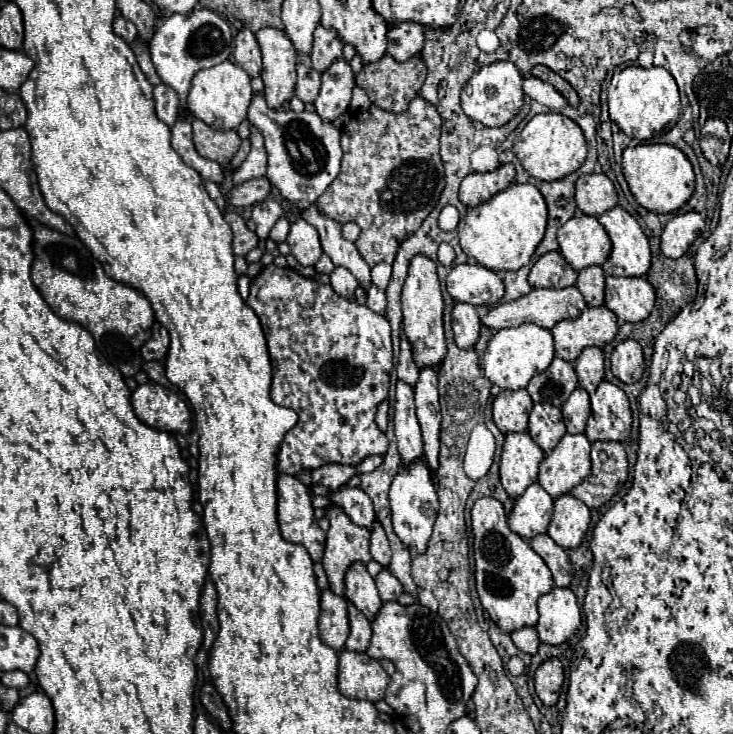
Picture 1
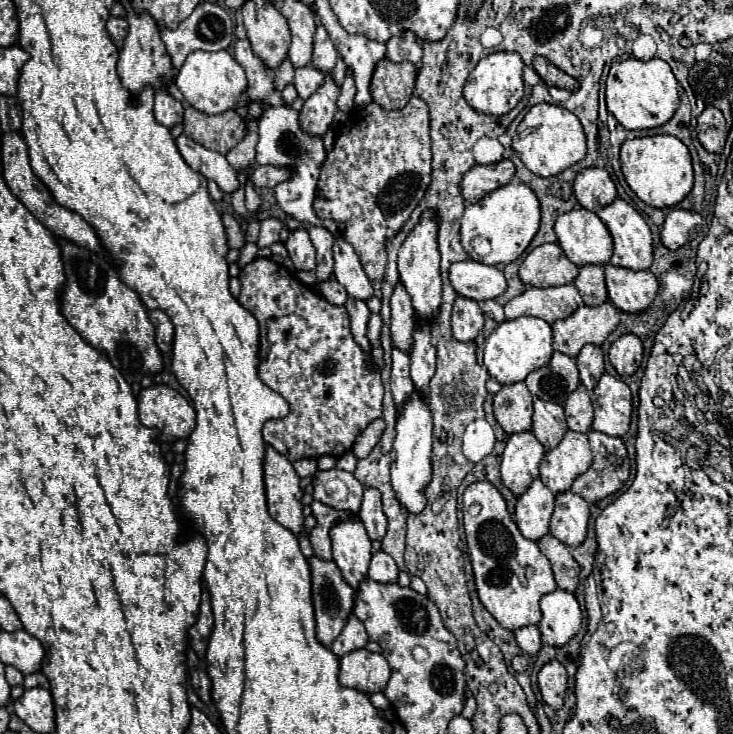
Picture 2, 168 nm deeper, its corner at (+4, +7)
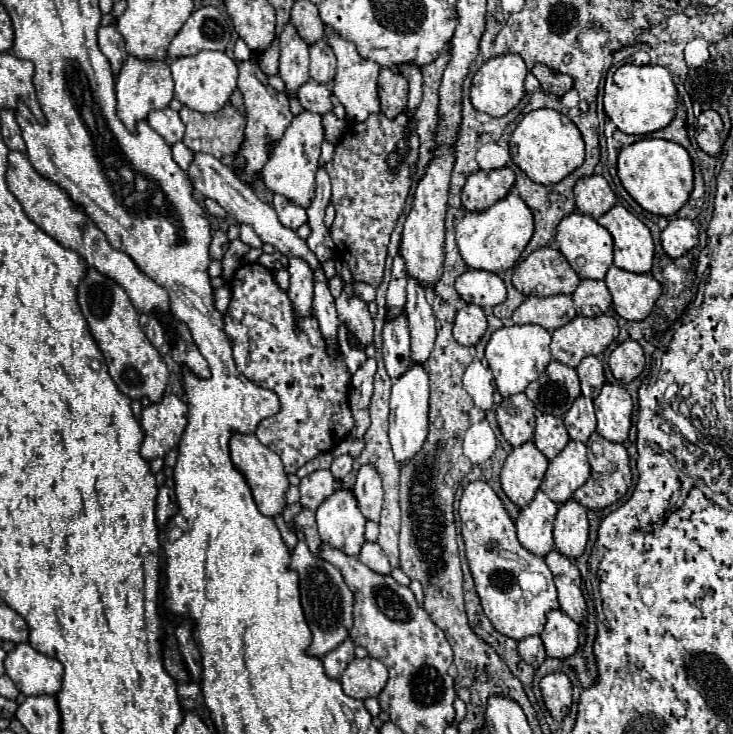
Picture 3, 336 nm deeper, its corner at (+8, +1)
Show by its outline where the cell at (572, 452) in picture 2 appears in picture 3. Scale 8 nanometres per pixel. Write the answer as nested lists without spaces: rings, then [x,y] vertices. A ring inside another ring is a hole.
[[[570,440],[564,450],[550,460],[540,490],[556,504],[564,504],[590,478],[588,450],[582,442]]]

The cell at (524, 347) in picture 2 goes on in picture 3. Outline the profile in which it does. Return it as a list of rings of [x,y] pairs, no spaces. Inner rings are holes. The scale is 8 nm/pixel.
[[[524,324],[524,326],[504,326],[496,330],[486,346],[486,360],[488,368],[494,374],[494,382],[498,392],[506,398],[518,392],[524,392],[524,388],[534,382],[550,364],[550,332],[536,324]]]

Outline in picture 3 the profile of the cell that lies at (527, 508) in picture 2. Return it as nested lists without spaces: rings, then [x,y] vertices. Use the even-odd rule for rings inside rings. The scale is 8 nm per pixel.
[[[536,492],[534,500],[520,510],[516,518],[518,540],[520,544],[536,556],[546,556],[554,548],[552,540],[552,522],[558,512],[558,506],[544,494]]]

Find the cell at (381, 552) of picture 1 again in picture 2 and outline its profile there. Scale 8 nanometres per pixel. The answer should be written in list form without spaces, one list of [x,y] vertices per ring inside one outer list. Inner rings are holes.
[[[366,488],[358,516],[362,518],[370,540],[382,540],[386,534],[386,516],[382,512],[382,494],[376,488]]]

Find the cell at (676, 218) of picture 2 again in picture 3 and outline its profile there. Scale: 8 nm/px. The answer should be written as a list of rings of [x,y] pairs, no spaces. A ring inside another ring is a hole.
[[[674,218],[660,234],[662,248],[670,258],[680,258],[698,244],[698,228],[688,218]]]

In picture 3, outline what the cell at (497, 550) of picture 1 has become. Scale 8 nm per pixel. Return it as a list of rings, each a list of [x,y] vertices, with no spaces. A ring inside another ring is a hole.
[[[470,482],[460,498],[460,520],[462,520],[462,538],[466,546],[466,558],[470,572],[474,576],[476,592],[484,614],[492,626],[514,640],[540,634],[546,624],[546,612],[558,608],[556,586],[552,582],[552,572],[548,570],[544,558],[528,552],[516,538],[516,526],[506,514],[500,498],[486,482]],[[524,570],[538,570],[548,580],[548,590],[538,596],[524,592],[518,586],[518,574]]]

